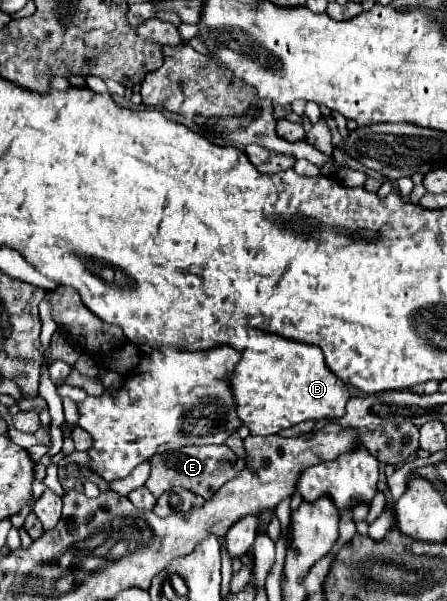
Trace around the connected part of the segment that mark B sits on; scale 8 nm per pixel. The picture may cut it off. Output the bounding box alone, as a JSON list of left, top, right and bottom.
[232,329,350,435]

